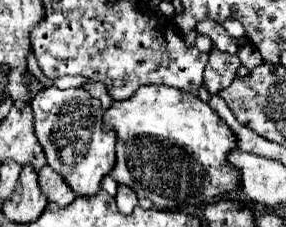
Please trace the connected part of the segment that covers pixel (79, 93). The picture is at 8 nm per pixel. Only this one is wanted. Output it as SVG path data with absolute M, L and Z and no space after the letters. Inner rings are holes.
M56 86L44 88L30 102L34 112L34 130L46 154L48 166L64 178L76 196L96 196L102 190L102 178L108 176L116 164L116 136L102 130L102 108L82 88L60 90Z

